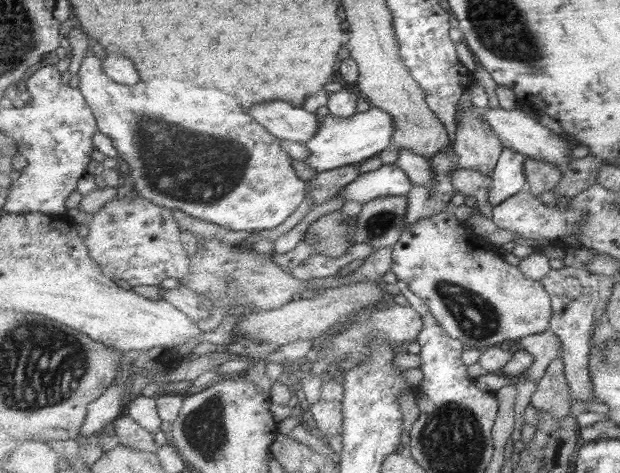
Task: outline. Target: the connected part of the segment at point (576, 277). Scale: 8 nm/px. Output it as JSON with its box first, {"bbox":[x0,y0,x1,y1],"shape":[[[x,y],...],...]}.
{"bbox":[540,267,601,402],"shape":[[[563,267],[560,270],[551,270],[540,282],[552,299],[554,316],[551,319],[550,330],[560,337],[563,344],[562,358],[565,361],[567,380],[572,388],[572,398],[575,401],[591,402],[594,397],[589,360],[593,352],[591,335],[596,326],[595,312],[601,300],[599,280],[586,267]]]}

